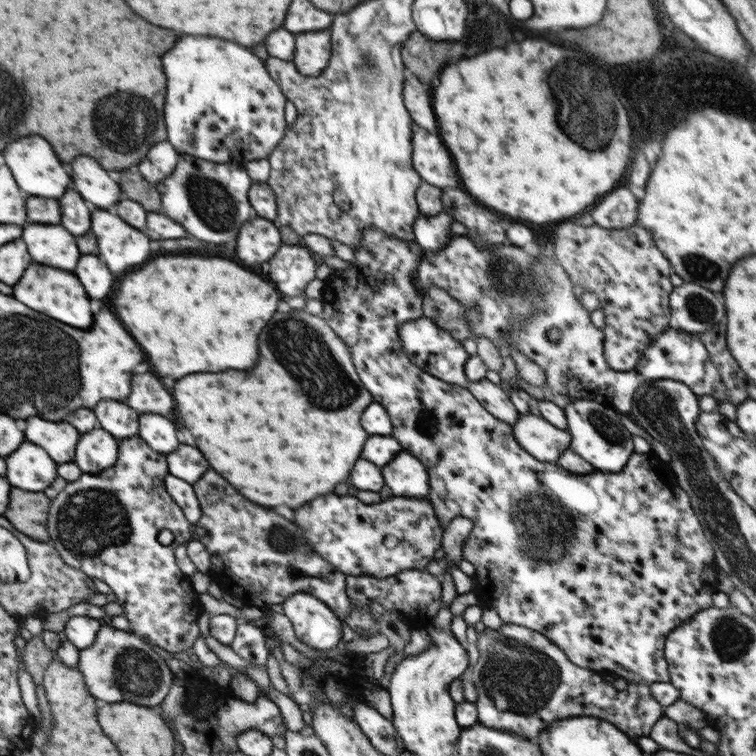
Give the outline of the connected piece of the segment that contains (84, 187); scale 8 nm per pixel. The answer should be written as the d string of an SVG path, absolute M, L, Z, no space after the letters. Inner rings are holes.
M82 156L76 158L70 168L74 174L74 188L84 200L98 208L108 208L120 200L120 186L108 176L104 168L100 168L96 160Z

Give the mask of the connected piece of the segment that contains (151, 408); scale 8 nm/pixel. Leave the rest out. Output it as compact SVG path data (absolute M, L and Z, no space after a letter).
M150 372L134 376L134 394L129 396L130 398L124 402L140 414L154 413L170 416L174 410L174 400L170 392Z

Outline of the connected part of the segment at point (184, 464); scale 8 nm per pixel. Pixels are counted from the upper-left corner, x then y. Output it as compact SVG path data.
M182 444L178 450L168 455L169 474L181 478L184 482L200 481L200 476L208 470L208 462L202 452L194 446Z

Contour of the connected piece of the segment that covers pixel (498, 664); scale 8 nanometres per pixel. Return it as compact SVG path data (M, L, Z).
M503 623L498 630L484 628L483 632L479 635L479 638L480 640L477 648L480 656L476 664L470 668L469 678L478 689L478 700L475 702L478 710L478 723L488 726L490 729L505 731L506 733L522 736L528 740L534 740L542 730L545 730L546 727L554 721L568 717L596 717L614 724L614 726L617 726L618 730L620 730L623 734L638 740L641 736L650 737L653 726L664 714L662 705L660 705L660 703L652 696L648 685L628 683L625 690L619 691L614 688L612 684L604 682L602 677L600 677L600 672L588 670L574 664L570 661L566 654L562 652L562 649L559 649L558 646L556 646L549 638L540 634L540 632L536 632L536 630L530 630L530 628L524 626Z

